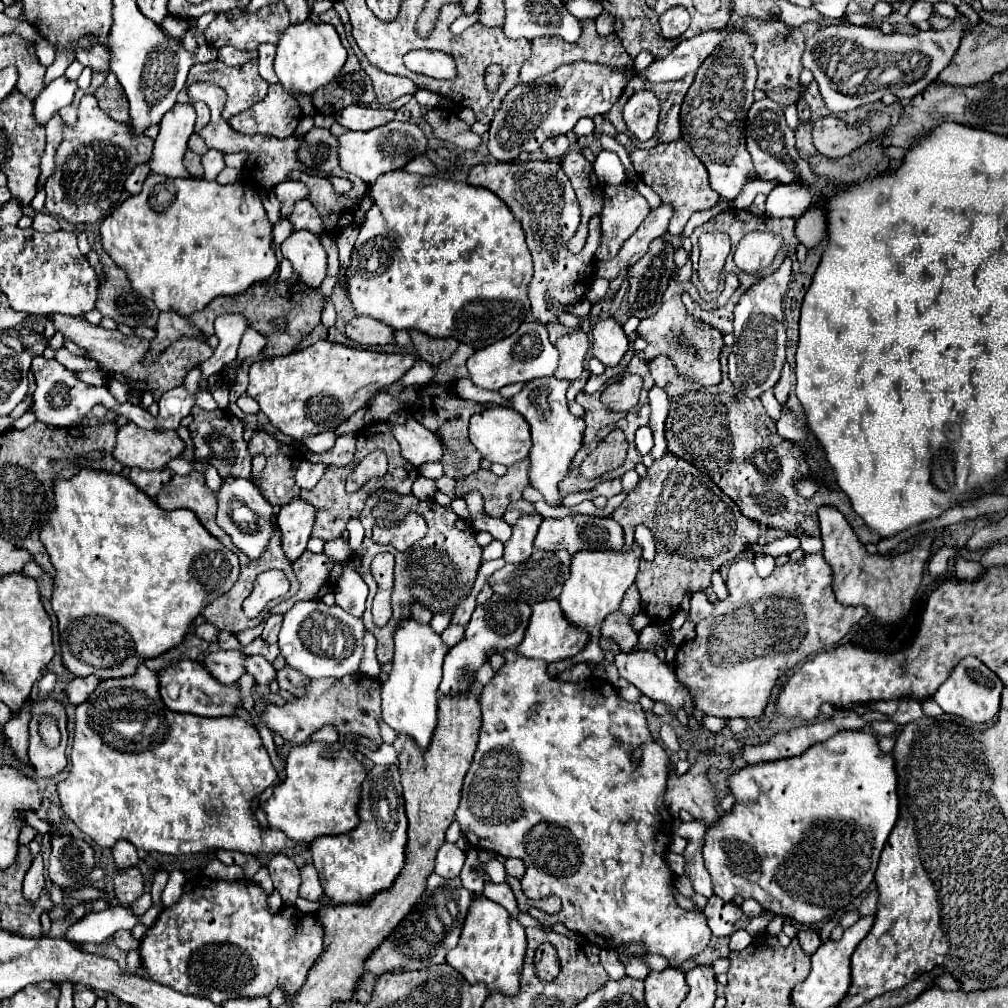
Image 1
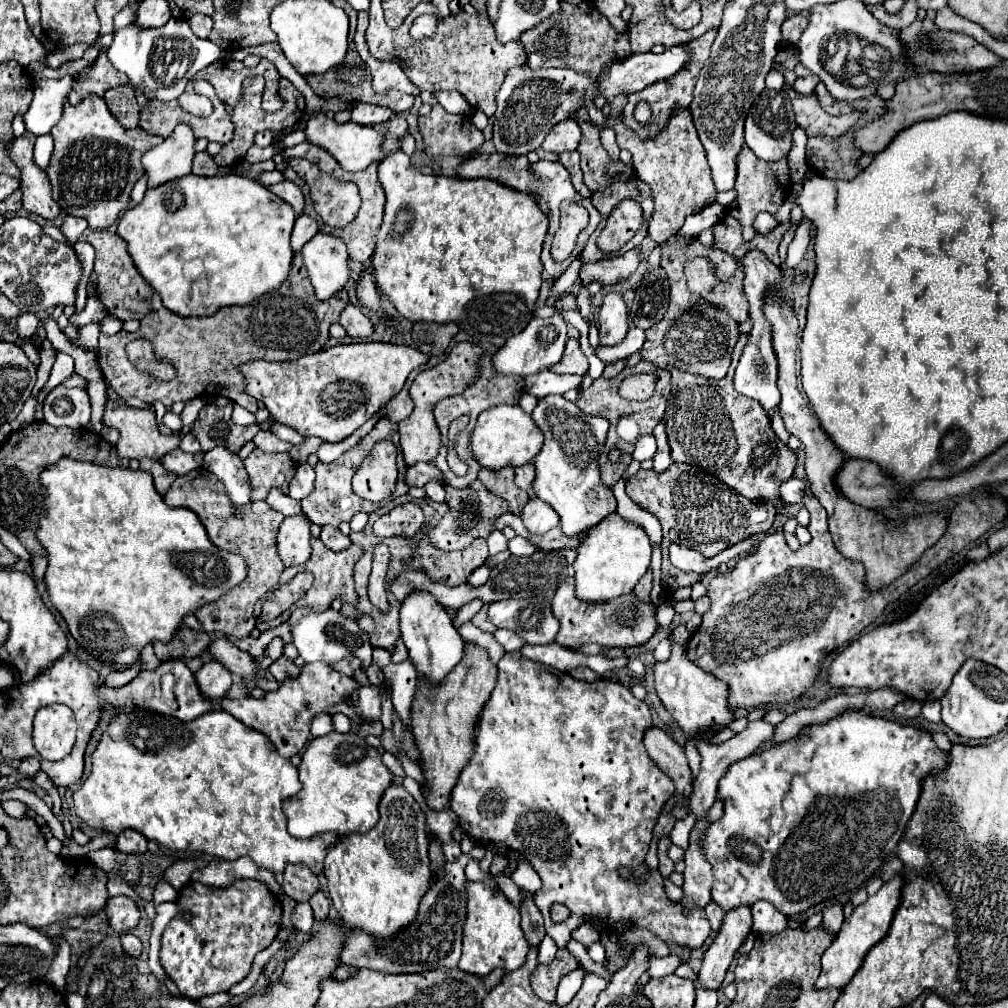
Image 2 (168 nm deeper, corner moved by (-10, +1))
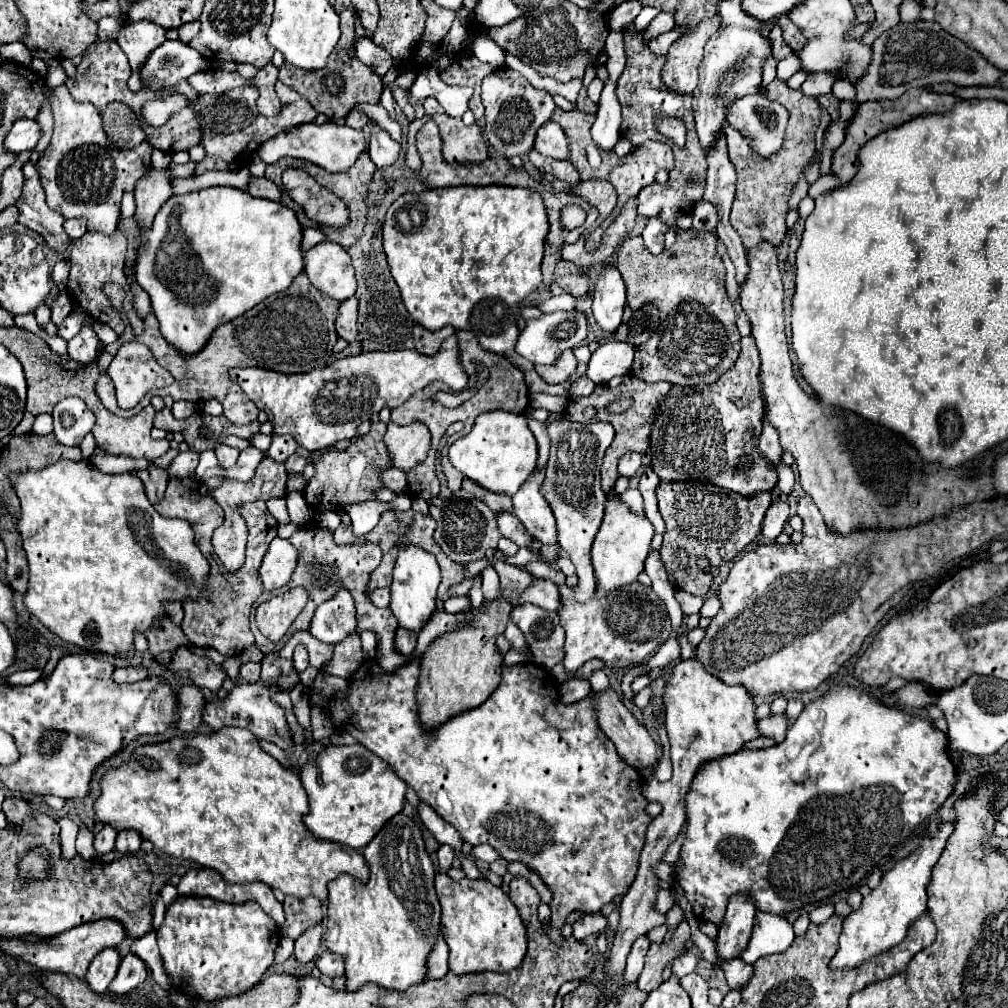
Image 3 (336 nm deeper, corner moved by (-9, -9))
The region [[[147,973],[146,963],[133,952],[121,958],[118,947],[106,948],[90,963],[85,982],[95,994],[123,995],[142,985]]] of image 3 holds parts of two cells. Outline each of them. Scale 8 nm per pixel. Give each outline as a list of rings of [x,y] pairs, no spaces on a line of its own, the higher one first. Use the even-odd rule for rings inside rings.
[[[115,947],[102,950],[90,963],[85,982],[95,994],[106,995],[108,993],[108,987],[116,977],[120,961],[120,950]]]
[[[128,952],[121,958],[116,977],[110,983],[108,992],[113,996],[127,994],[144,983],[147,973],[148,969],[144,960],[133,952]]]

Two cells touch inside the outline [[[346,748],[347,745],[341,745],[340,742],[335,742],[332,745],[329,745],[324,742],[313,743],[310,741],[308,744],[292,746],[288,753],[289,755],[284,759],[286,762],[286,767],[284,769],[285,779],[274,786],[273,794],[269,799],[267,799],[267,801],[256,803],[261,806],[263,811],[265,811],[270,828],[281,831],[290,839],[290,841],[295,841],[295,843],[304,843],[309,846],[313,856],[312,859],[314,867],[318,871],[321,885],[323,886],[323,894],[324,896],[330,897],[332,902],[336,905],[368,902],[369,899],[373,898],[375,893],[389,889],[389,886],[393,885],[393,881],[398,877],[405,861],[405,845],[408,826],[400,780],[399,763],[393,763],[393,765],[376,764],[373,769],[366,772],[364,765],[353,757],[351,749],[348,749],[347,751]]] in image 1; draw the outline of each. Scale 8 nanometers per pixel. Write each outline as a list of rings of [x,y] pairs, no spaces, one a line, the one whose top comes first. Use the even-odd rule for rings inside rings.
[[[310,741],[308,744],[292,746],[289,755],[284,759],[285,779],[274,786],[273,794],[267,801],[256,803],[265,811],[270,828],[281,831],[290,841],[310,846],[317,837],[339,835],[351,831],[358,825],[360,819],[357,807],[366,771],[364,765],[353,757],[351,749],[347,751],[346,748],[347,745],[341,745],[340,742],[329,745]]]
[[[393,763],[393,765],[376,764],[373,769],[366,772],[359,799],[357,814],[360,822],[355,828],[339,835],[317,837],[309,846],[314,867],[318,871],[323,886],[323,894],[330,897],[336,905],[368,902],[375,893],[389,889],[389,886],[393,885],[393,881],[401,872],[405,861],[408,819],[404,807],[399,763]]]

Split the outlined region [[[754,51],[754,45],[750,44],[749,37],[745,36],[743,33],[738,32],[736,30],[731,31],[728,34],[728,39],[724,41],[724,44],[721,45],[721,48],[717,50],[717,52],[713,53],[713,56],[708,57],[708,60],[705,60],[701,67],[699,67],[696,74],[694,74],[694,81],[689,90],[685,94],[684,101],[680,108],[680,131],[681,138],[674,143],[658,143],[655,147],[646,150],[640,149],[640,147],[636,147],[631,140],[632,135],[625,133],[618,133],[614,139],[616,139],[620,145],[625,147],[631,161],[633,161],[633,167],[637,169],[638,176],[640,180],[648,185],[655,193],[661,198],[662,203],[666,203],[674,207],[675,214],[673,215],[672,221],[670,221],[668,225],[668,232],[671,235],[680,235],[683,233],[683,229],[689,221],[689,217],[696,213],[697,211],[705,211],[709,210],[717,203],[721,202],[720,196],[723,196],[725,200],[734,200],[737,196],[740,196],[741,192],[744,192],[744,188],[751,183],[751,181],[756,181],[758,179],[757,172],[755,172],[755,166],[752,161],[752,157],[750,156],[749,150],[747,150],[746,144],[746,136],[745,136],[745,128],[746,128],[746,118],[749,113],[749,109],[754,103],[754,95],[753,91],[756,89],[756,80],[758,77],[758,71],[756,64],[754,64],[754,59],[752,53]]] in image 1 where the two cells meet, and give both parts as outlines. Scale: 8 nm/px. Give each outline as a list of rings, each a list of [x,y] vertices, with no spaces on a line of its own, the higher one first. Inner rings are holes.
[[[736,30],[731,31],[721,48],[713,53],[713,56],[708,57],[694,74],[693,84],[685,94],[680,108],[681,138],[689,144],[689,148],[705,165],[710,185],[725,200],[736,199],[751,181],[758,179],[752,157],[747,150],[745,136],[746,118],[754,103],[753,91],[756,89],[758,77],[753,51],[754,45],[750,44],[749,37]]]
[[[618,133],[616,139],[625,147],[633,167],[637,169],[640,180],[648,185],[661,198],[662,203],[674,207],[675,214],[668,225],[671,235],[680,235],[689,221],[689,217],[697,211],[709,210],[721,202],[719,193],[714,191],[709,182],[707,168],[689,148],[689,144],[682,138],[674,143],[658,143],[655,147],[646,150],[636,147],[631,140],[632,135]]]

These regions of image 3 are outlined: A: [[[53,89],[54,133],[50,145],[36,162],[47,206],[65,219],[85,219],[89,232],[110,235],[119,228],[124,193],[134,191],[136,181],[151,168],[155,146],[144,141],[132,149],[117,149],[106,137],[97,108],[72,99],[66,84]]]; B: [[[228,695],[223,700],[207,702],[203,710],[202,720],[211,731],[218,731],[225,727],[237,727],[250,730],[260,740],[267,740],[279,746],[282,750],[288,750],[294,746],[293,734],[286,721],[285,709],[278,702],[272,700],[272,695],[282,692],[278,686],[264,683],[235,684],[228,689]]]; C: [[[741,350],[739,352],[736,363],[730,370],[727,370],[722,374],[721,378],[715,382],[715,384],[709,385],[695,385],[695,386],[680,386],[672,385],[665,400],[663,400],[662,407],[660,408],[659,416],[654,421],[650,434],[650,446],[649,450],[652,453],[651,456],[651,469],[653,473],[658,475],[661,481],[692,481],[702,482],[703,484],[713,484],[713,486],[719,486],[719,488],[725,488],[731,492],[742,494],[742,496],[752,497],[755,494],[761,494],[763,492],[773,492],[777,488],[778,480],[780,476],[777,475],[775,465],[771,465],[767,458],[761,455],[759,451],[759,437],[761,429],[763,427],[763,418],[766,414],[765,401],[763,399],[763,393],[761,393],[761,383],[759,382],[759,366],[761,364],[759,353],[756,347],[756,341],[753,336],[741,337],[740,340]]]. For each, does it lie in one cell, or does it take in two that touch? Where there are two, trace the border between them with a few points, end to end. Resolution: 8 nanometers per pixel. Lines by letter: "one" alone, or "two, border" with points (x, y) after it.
A: one
B: one
C: one

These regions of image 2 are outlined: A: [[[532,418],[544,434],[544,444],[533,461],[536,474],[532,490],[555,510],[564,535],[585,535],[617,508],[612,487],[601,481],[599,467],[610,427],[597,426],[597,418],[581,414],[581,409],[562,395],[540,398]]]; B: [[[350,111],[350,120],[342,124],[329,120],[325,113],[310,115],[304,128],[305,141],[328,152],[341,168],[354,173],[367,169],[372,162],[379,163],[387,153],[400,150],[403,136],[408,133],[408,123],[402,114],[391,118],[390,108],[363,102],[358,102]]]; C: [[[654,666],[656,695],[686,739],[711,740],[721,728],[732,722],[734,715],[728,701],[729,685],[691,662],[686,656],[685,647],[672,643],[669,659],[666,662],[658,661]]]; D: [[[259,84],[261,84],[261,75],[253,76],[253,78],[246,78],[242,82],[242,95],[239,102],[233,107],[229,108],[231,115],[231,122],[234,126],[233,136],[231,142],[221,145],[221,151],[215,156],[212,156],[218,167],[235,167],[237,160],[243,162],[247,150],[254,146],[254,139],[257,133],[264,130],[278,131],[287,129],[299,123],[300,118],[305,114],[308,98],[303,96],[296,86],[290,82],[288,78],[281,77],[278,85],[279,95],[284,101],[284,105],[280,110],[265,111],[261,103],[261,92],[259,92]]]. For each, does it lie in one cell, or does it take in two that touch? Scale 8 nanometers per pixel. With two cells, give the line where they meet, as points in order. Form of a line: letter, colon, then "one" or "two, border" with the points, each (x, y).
A: one
B: two, border (391, 118), (372, 125), (363, 125), (350, 120)
C: one
D: one

